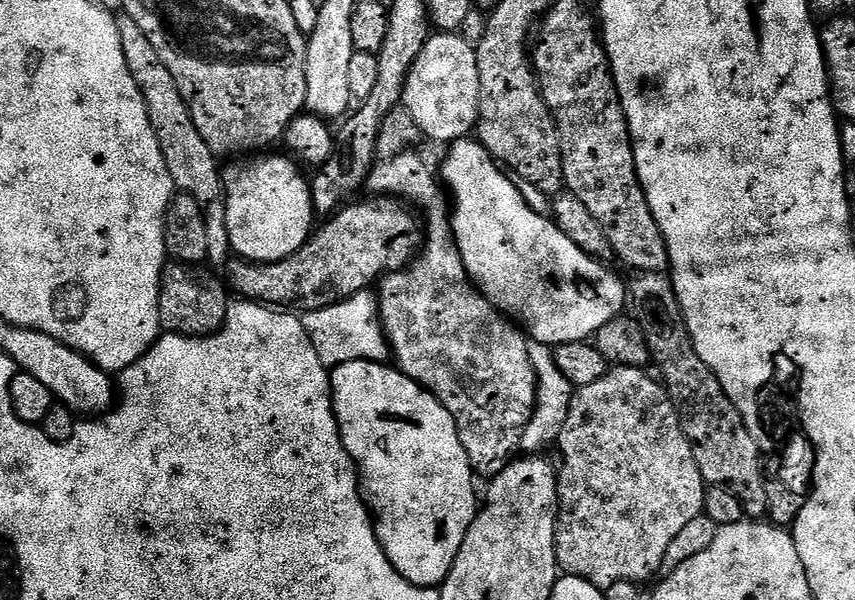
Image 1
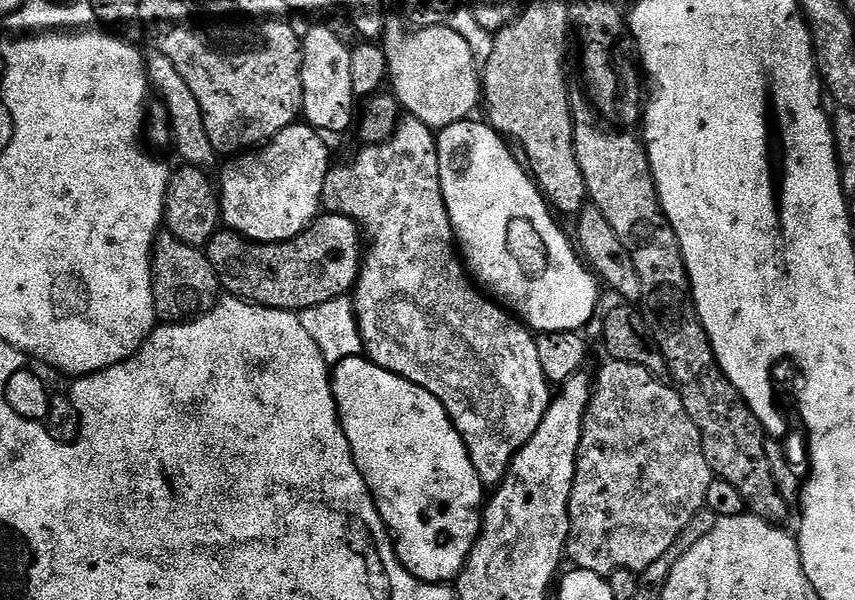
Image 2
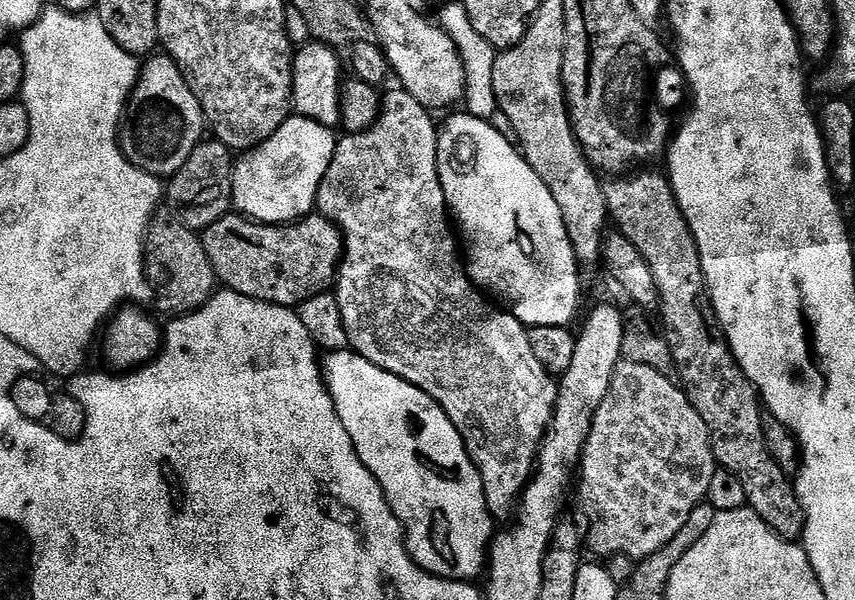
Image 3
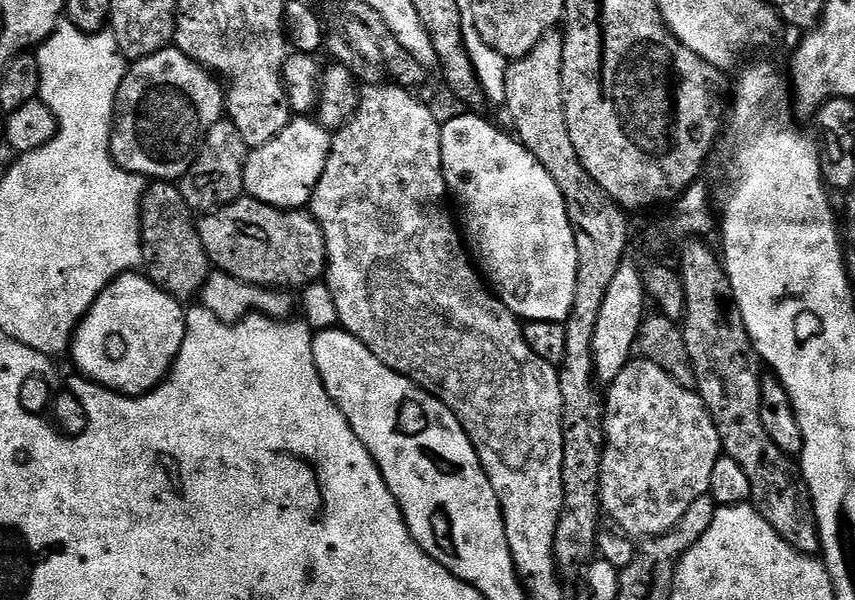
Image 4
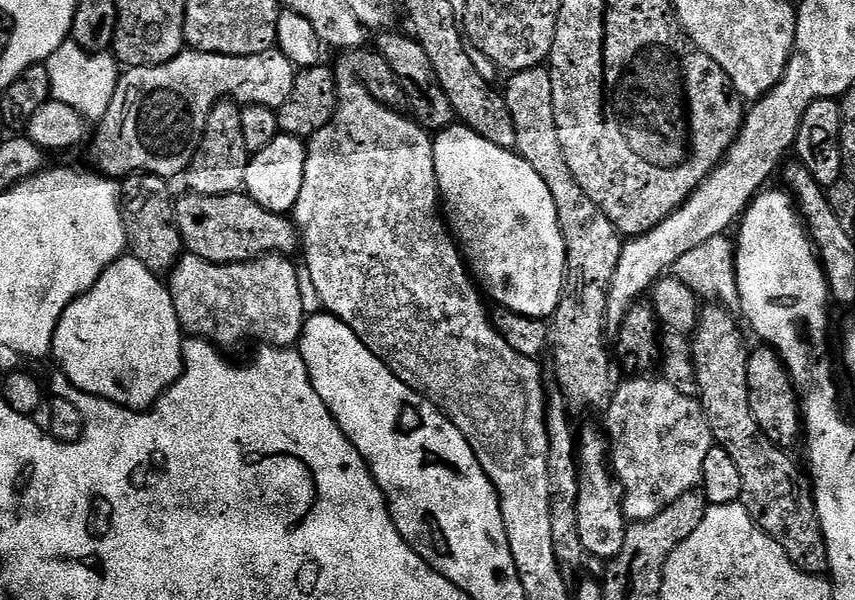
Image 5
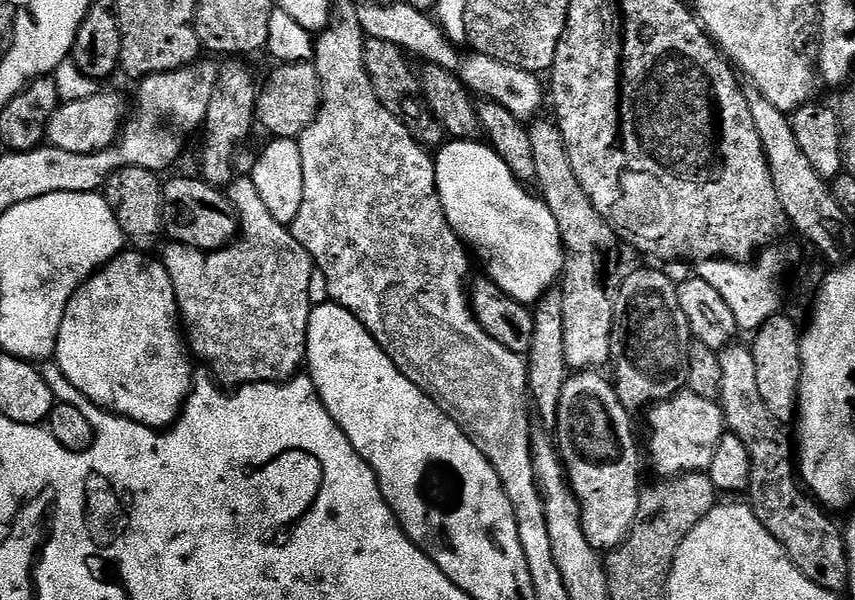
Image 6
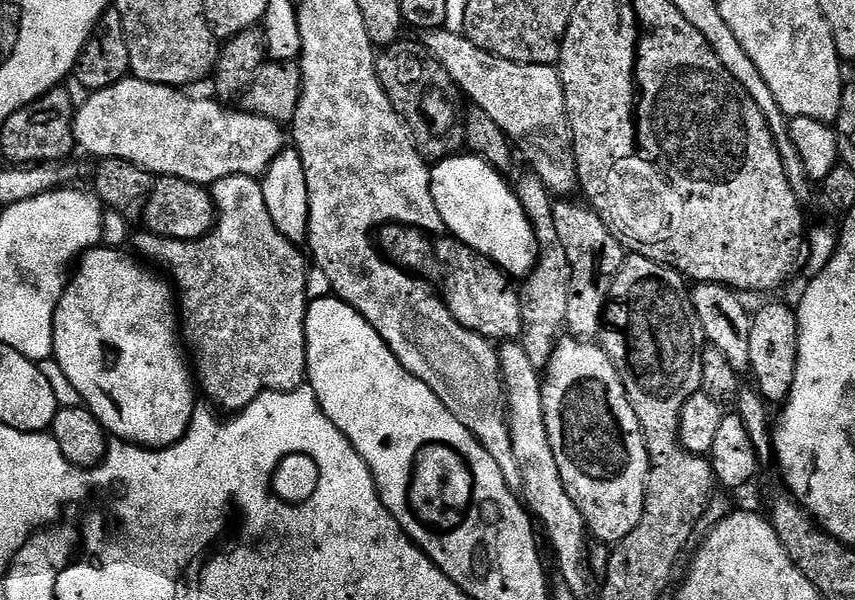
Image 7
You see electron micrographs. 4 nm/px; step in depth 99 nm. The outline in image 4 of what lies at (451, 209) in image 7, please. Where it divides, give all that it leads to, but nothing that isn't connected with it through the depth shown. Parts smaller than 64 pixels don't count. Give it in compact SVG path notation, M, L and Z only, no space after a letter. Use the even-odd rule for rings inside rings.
M456 116L453 120L444 120L440 130L440 149L442 150L442 168L444 170L444 187L456 199L456 204L460 207L460 216L464 219L462 224L462 240L467 251L474 257L483 279L490 285L491 291L497 300L502 301L515 316L521 321L541 320L542 322L554 322L559 324L567 321L574 298L574 286L576 285L576 247L574 246L574 234L566 214L566 202L554 186L554 178L539 162L526 150L523 144L516 139L515 135L499 132L488 120L483 120L480 116Z

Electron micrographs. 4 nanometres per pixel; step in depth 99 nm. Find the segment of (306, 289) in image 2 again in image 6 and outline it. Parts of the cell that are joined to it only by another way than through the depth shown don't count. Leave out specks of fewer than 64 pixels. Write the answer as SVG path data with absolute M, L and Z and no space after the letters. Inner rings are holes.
M176 176L163 185L163 190L164 232L169 241L203 252L216 252L237 239L240 222L236 219L236 207L219 187L208 184L203 178L191 180L188 176Z

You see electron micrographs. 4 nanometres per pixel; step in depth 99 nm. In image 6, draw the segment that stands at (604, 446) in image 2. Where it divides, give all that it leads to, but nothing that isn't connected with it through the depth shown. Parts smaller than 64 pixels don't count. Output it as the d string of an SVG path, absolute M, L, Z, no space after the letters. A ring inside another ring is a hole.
M685 390L660 404L651 405L648 414L646 456L652 459L657 477L671 478L684 476L687 472L708 471L710 462L714 462L714 450L718 450L718 442L726 435L724 412L717 401L698 398L698 394Z

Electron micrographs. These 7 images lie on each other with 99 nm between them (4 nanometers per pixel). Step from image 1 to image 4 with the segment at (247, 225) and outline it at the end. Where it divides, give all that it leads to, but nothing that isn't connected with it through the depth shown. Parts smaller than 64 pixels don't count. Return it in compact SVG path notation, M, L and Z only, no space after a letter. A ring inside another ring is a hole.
M292 118L270 142L251 149L245 162L244 192L274 208L300 210L311 201L331 144L329 129L312 118Z

